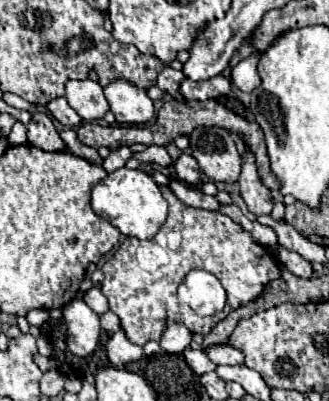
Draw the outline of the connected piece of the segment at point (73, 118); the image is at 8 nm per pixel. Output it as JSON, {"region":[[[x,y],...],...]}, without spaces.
{"region":[[[54,98],[46,104],[46,108],[52,112],[52,116],[62,124],[62,126],[68,126],[68,128],[76,128],[78,124],[82,124],[82,118],[68,106],[66,98]]]}

